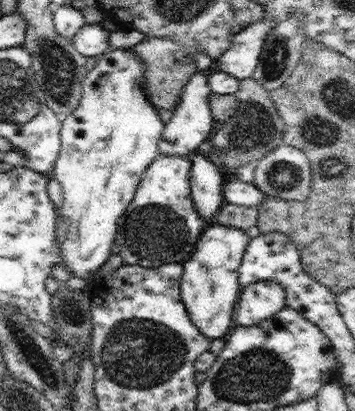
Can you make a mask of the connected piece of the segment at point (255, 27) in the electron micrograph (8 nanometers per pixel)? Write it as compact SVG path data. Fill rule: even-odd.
M261 19L246 25L234 35L231 47L220 55L213 67L237 77L240 81L251 78L257 67L263 44L276 27L274 20Z

